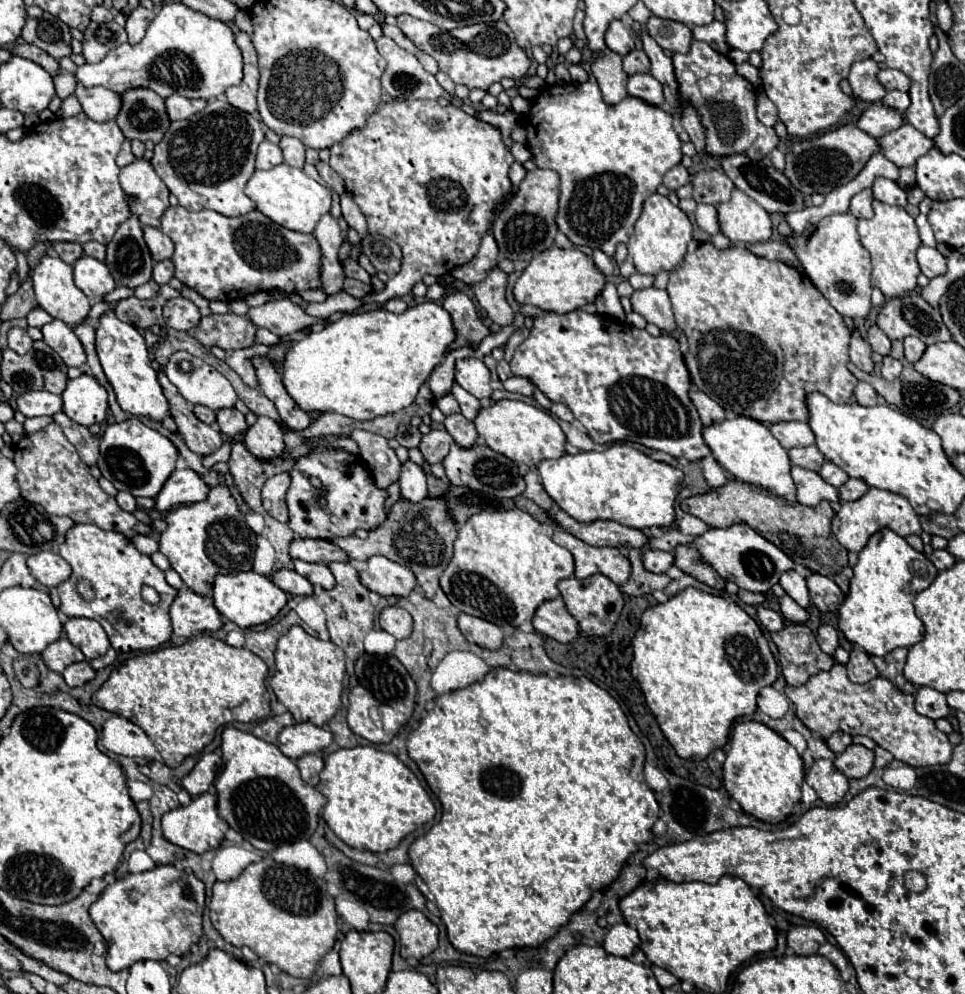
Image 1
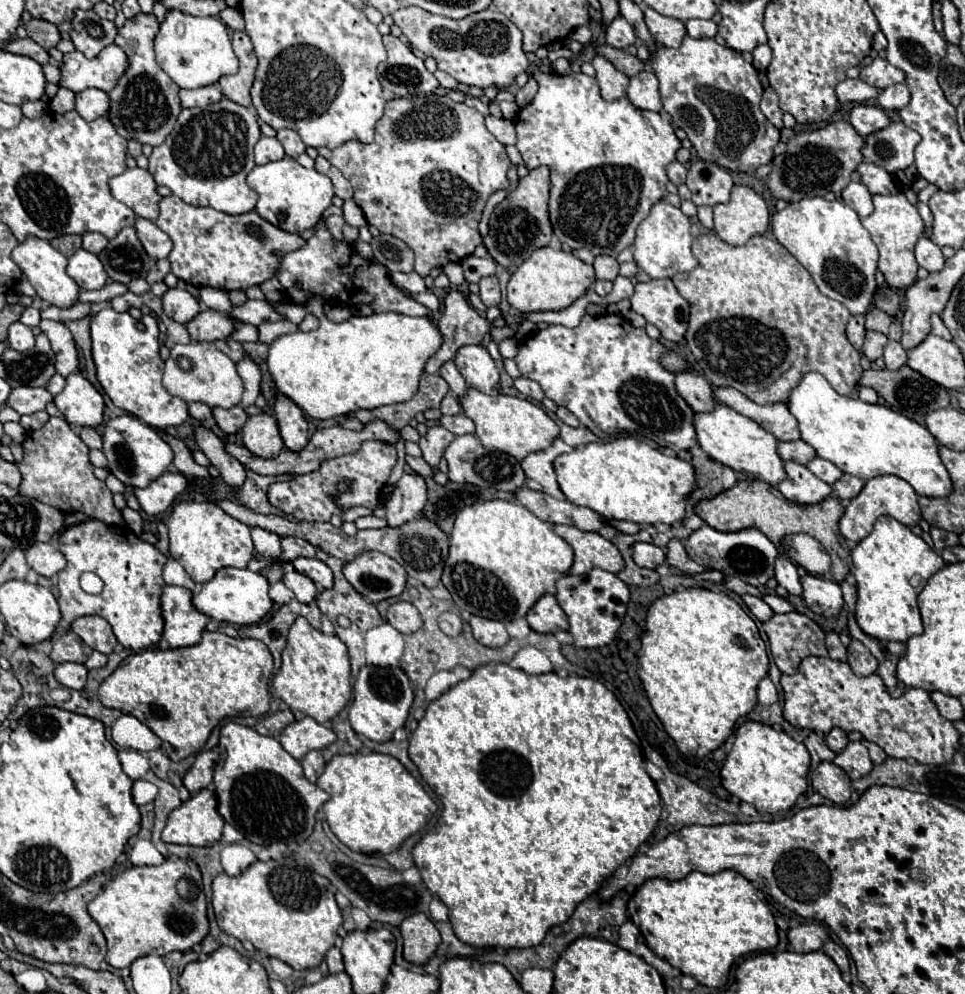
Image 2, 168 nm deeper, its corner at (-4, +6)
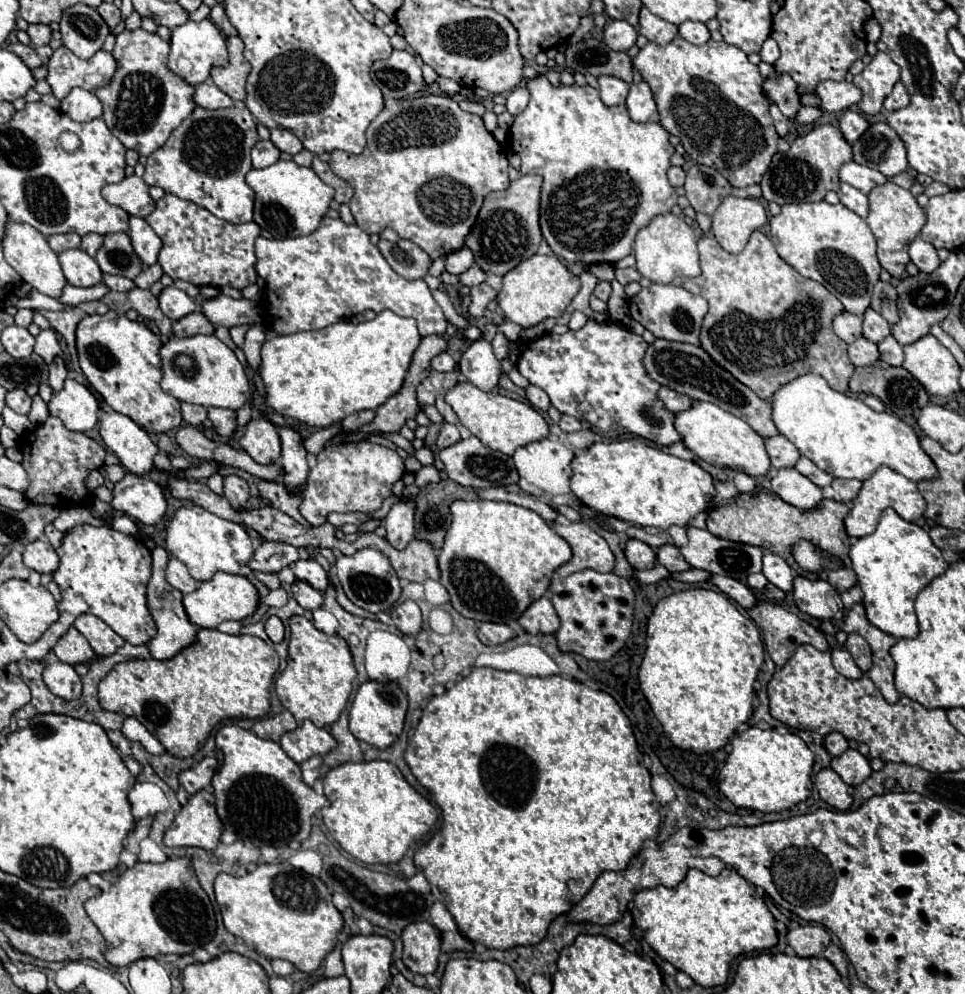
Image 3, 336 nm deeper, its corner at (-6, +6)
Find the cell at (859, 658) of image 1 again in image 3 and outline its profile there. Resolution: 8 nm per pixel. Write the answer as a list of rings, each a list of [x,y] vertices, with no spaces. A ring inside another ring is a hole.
[[[849,633],[849,639],[847,639],[847,643],[845,643],[845,649],[853,655],[855,665],[857,665],[863,673],[867,673],[867,671],[873,667],[871,649],[869,649],[867,641],[865,641],[861,635],[857,635],[857,633]]]

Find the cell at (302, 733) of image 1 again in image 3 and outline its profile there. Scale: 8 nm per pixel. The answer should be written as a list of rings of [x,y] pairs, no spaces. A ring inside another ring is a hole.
[[[303,721],[303,725],[299,725],[297,729],[285,733],[279,745],[295,763],[301,763],[313,755],[329,753],[337,745],[337,741],[327,729],[315,727],[311,721]]]

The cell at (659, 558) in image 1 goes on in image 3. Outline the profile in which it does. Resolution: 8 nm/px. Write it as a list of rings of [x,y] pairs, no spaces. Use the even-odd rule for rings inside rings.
[[[637,539],[627,541],[625,555],[627,555],[627,561],[633,565],[633,569],[653,569],[657,565],[655,549]]]

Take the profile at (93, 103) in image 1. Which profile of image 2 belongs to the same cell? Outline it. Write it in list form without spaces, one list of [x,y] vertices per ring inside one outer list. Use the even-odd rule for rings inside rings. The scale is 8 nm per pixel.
[[[85,89],[75,95],[75,111],[85,121],[93,121],[97,117],[103,117],[109,111],[109,97],[105,91]]]

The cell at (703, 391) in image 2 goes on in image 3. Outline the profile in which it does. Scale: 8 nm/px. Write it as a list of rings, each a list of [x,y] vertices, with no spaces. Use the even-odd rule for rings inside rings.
[[[661,387],[659,389],[659,399],[665,403],[665,407],[673,413],[679,413],[679,411],[685,411],[693,405],[693,399],[683,395],[683,393],[677,393],[673,391],[671,387]]]

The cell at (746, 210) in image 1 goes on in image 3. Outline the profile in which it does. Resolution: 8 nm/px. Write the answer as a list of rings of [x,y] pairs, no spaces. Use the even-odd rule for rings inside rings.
[[[727,195],[713,213],[713,235],[729,253],[739,253],[753,231],[767,223],[767,211],[759,199]]]

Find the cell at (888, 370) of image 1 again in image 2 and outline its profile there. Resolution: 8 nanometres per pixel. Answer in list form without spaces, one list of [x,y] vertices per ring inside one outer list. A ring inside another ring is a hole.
[[[889,341],[887,347],[885,347],[885,353],[883,353],[883,361],[885,361],[887,369],[895,371],[895,369],[899,369],[899,367],[905,365],[907,351],[901,347],[899,341]]]

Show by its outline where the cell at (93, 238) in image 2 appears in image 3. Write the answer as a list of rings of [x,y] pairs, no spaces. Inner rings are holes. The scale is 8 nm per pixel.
[[[87,233],[87,235],[83,237],[83,241],[81,241],[81,249],[83,249],[85,253],[89,253],[91,257],[95,257],[95,253],[99,251],[101,245],[103,245],[103,237],[101,237],[99,233]]]

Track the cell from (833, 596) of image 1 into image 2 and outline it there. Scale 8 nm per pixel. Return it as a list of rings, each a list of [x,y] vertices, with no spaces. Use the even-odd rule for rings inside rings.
[[[803,575],[801,585],[803,585],[803,601],[813,613],[819,613],[825,617],[839,615],[843,607],[843,595],[841,595],[839,583],[827,581],[815,575]]]

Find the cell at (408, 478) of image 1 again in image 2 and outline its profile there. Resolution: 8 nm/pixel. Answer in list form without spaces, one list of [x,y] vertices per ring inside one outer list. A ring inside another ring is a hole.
[[[405,473],[393,491],[393,497],[385,505],[387,525],[401,527],[403,523],[417,519],[421,515],[425,501],[427,501],[427,489],[425,489],[423,477]]]

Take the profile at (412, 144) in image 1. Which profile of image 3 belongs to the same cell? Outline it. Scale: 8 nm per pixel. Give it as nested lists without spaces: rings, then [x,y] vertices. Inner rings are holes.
[[[423,95],[423,97],[413,97],[413,99],[387,99],[385,101],[385,109],[371,121],[371,125],[367,129],[367,147],[365,147],[365,151],[359,153],[359,155],[351,155],[351,153],[345,153],[345,151],[333,151],[329,165],[331,165],[335,175],[345,179],[355,189],[355,195],[349,201],[349,207],[351,207],[351,213],[355,217],[355,223],[363,231],[367,231],[371,235],[371,233],[379,233],[385,227],[391,227],[391,229],[395,229],[399,233],[401,239],[409,239],[415,245],[419,245],[431,259],[445,257],[445,255],[449,255],[453,251],[457,251],[457,249],[463,249],[465,247],[465,239],[467,239],[467,235],[471,233],[471,227],[477,221],[479,209],[483,207],[485,195],[489,195],[493,191],[503,191],[505,187],[509,187],[509,175],[507,175],[509,161],[507,161],[505,151],[495,141],[495,137],[485,129],[483,119],[479,115],[463,111],[459,107],[459,103],[453,97],[449,97],[449,95]]]

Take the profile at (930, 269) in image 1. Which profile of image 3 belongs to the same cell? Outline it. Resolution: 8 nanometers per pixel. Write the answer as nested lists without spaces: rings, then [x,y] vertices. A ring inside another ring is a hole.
[[[917,237],[911,245],[909,245],[909,255],[911,255],[911,261],[925,273],[933,273],[937,267],[939,267],[939,255],[937,255],[937,249],[923,241],[921,237]]]

